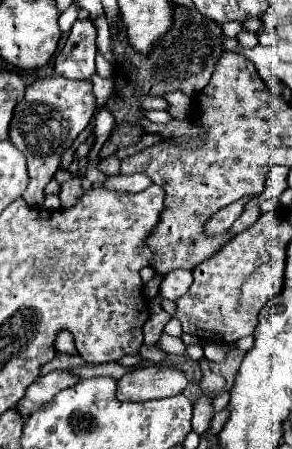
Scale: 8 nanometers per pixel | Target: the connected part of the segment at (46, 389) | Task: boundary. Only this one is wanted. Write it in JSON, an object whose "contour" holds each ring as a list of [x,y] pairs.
{"contour":[[[52,371],[44,377],[38,377],[28,389],[26,389],[26,395],[20,399],[20,403],[16,405],[16,409],[20,411],[20,415],[26,419],[28,415],[32,415],[34,411],[38,411],[44,403],[48,403],[58,391],[62,391],[62,385],[60,379],[66,383],[66,385],[72,385],[74,381],[78,381],[76,375],[72,375],[70,371]]]}

